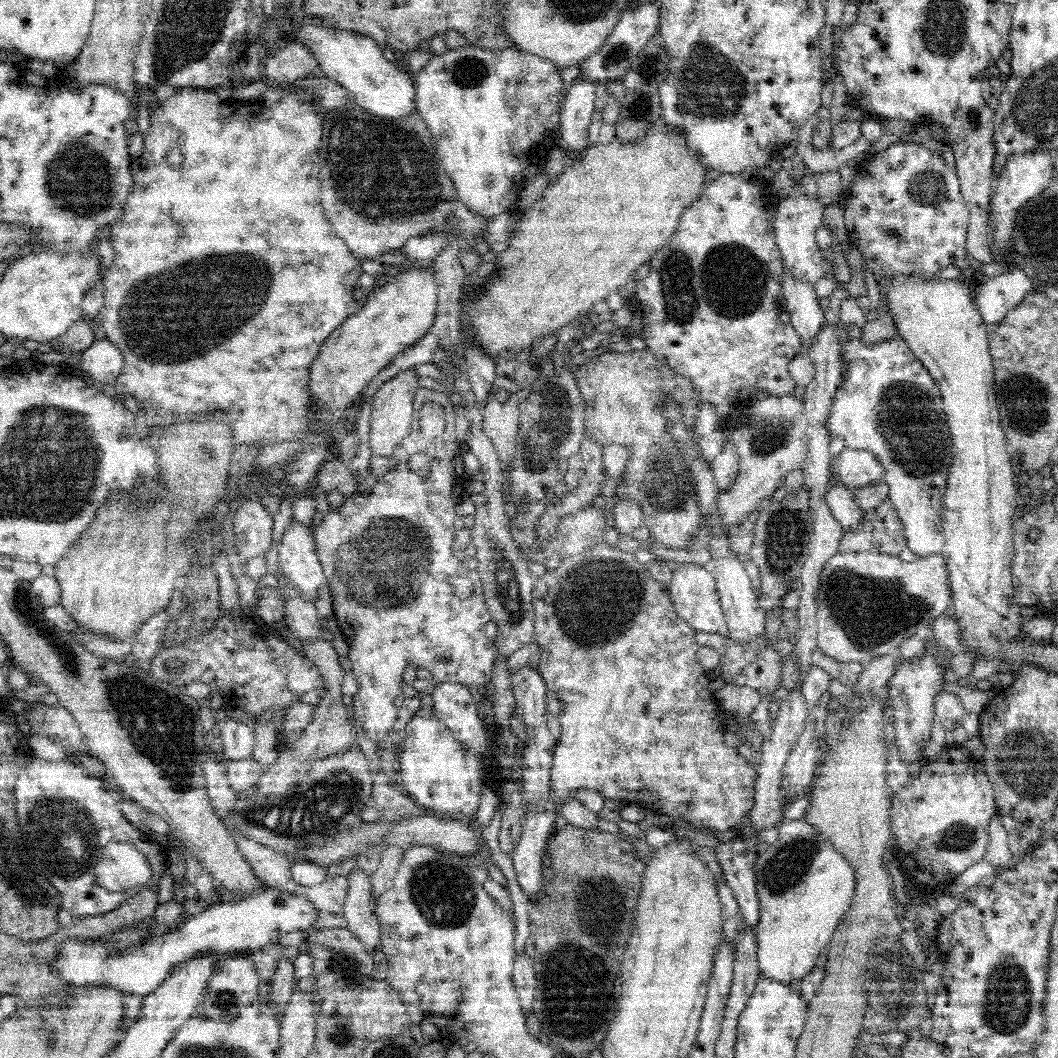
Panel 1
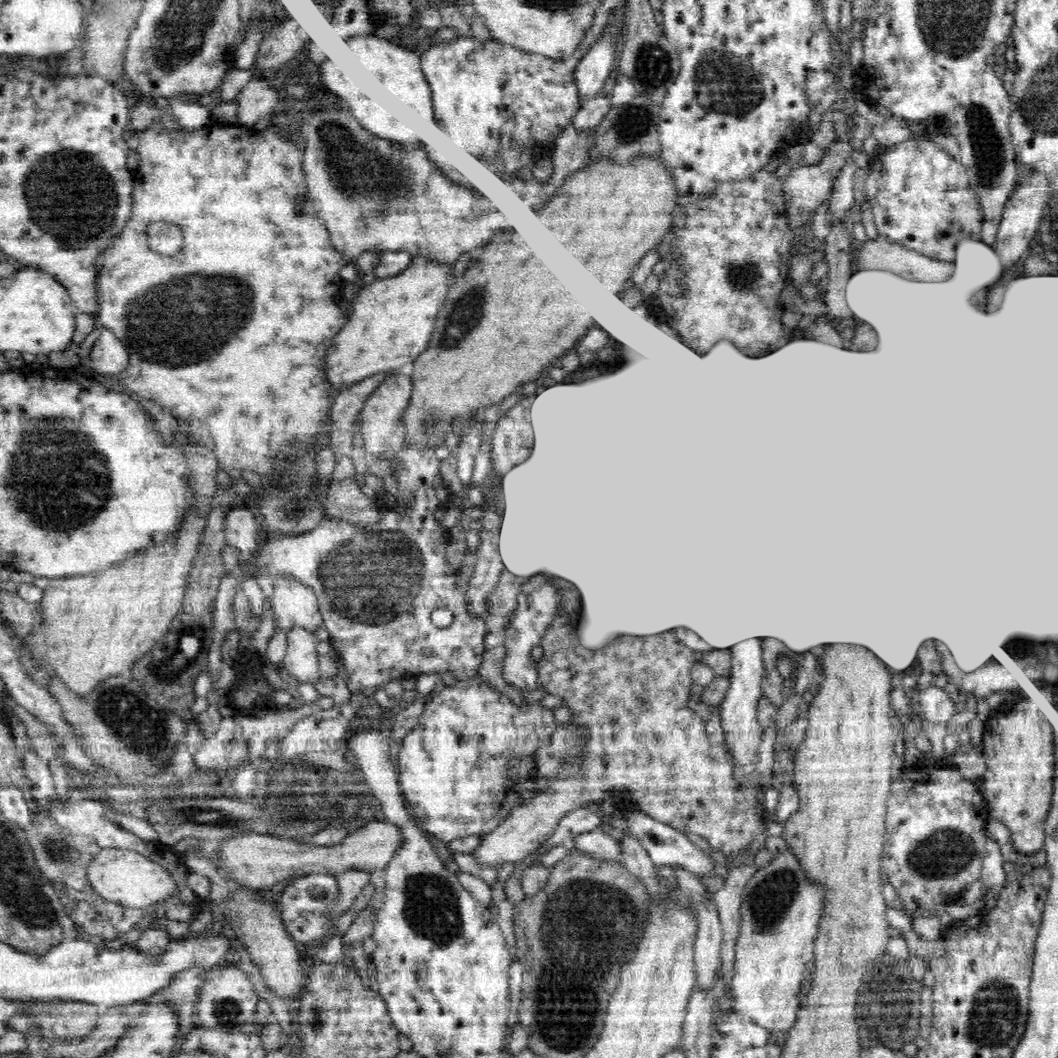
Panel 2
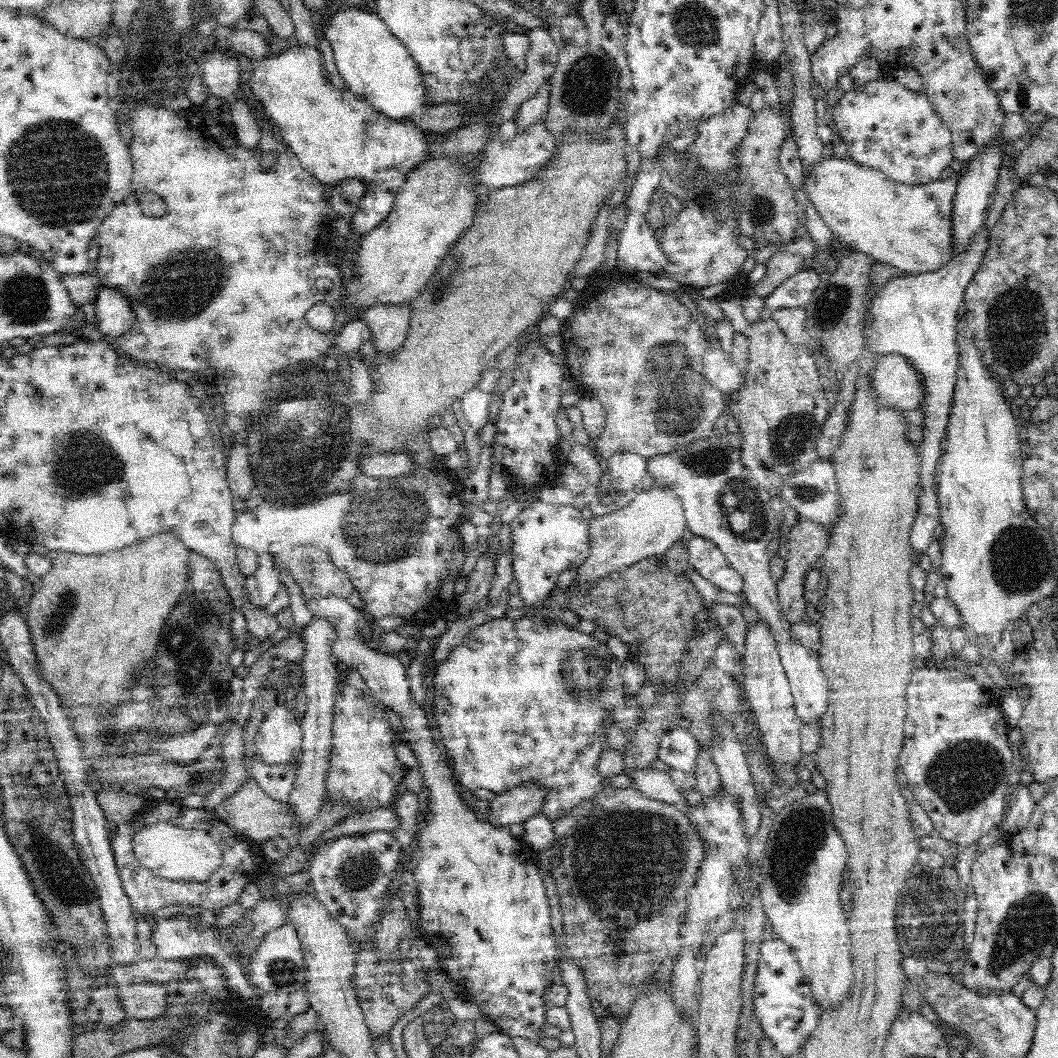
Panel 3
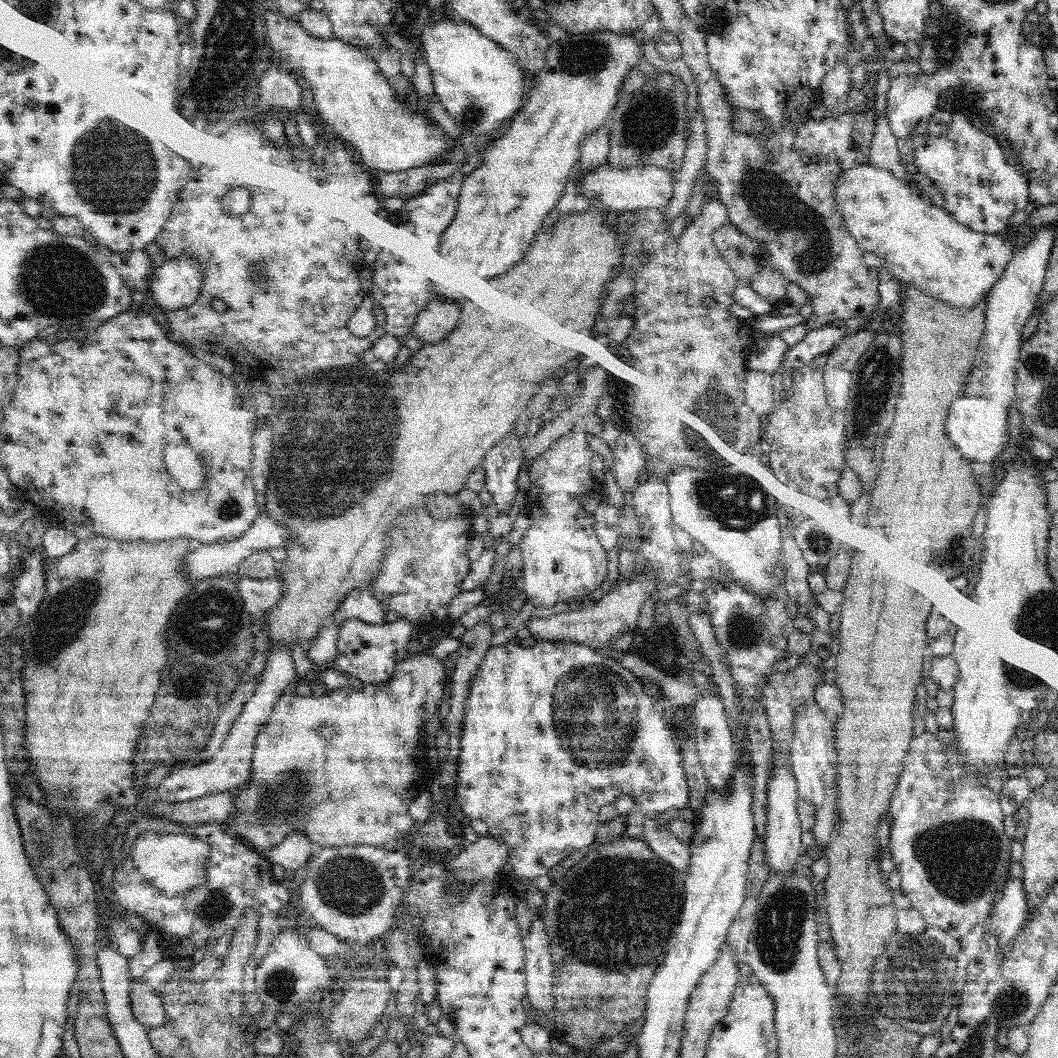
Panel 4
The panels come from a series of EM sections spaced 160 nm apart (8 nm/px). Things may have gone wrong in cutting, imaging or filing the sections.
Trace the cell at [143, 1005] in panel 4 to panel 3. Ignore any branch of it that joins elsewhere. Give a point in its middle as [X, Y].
[142, 1000]

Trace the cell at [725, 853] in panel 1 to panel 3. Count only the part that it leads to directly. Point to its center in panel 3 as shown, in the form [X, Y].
[679, 750]

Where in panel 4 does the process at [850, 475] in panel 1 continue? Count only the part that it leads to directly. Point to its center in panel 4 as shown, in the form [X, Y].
[978, 424]

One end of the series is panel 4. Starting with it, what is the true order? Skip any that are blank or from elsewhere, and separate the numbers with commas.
4, 3, 2, 1

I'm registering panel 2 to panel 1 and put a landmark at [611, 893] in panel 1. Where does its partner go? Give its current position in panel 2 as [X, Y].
[599, 905]

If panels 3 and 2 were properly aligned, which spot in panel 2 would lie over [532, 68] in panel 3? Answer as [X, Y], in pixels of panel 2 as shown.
[565, 122]

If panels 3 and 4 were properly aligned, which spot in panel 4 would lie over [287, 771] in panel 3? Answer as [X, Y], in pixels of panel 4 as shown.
[286, 776]

